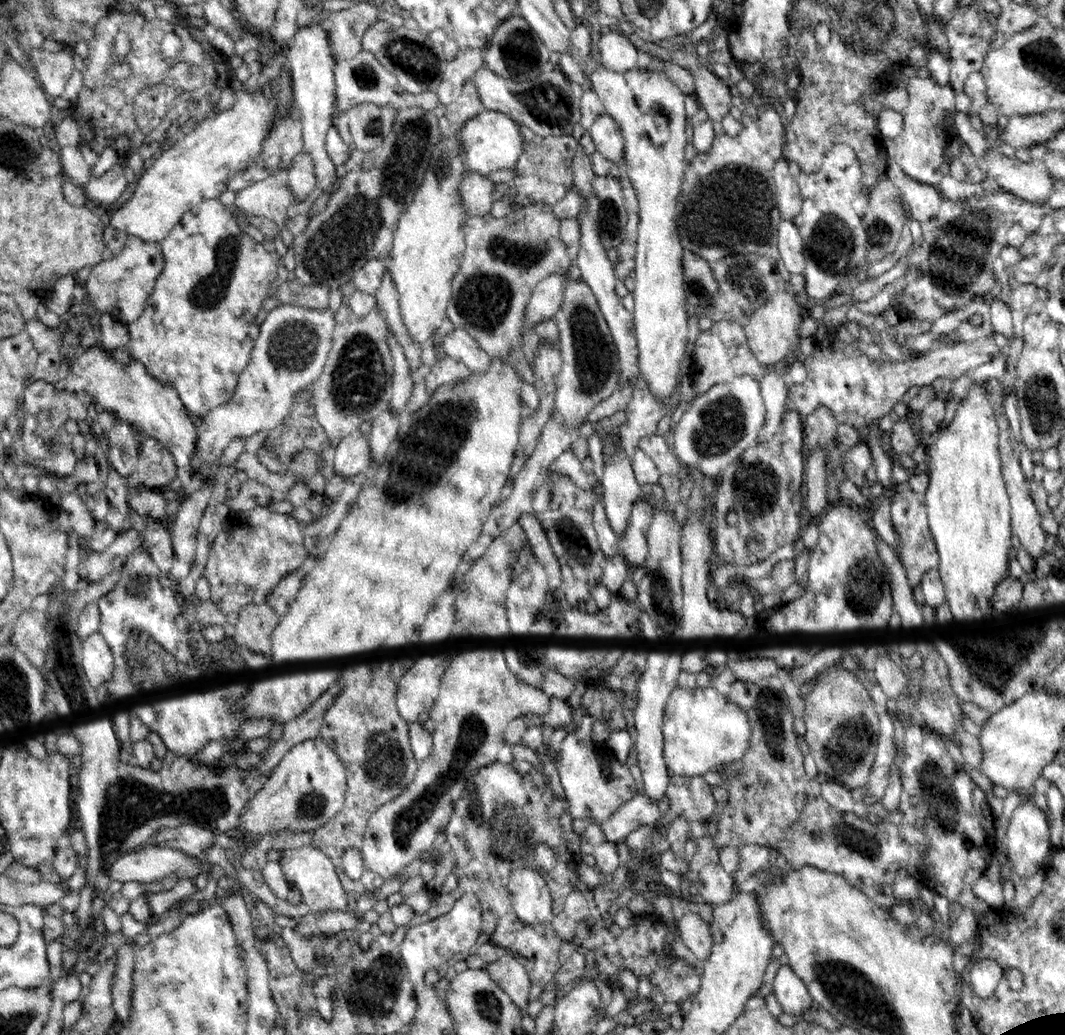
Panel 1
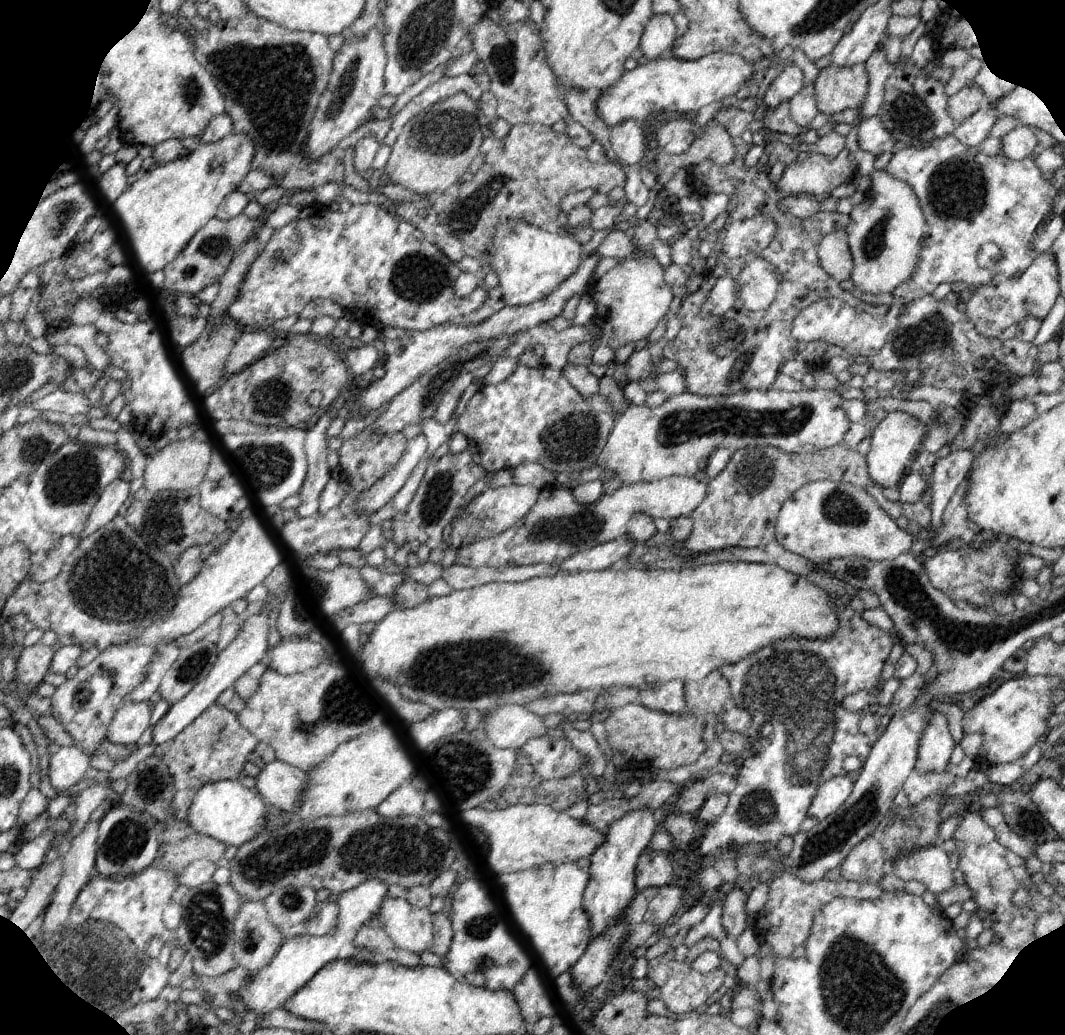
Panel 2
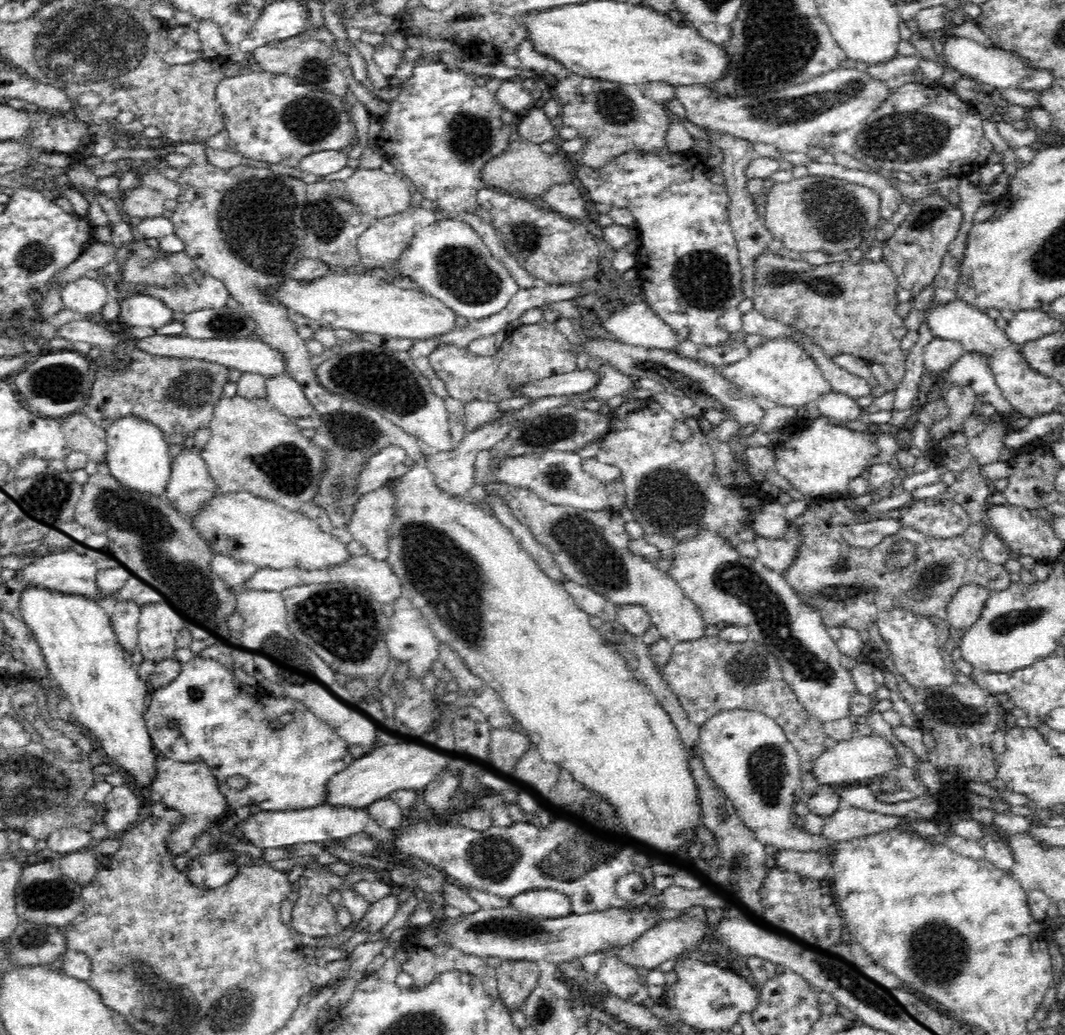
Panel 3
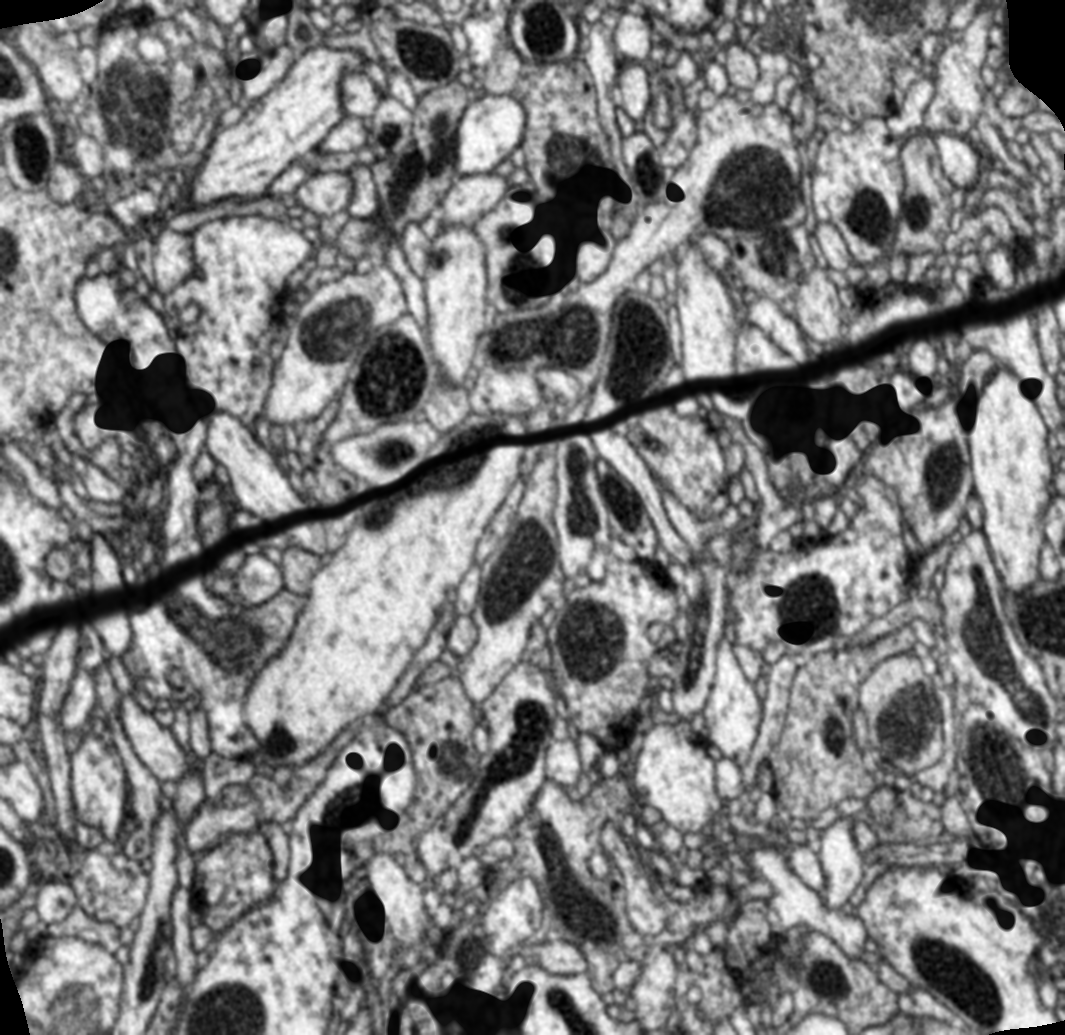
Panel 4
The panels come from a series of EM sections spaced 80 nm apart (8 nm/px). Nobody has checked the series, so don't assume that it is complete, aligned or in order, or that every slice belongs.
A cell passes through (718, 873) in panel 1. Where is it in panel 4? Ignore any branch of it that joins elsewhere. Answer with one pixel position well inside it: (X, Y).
(803, 863)

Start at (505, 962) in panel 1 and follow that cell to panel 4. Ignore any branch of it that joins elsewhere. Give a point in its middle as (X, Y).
(559, 957)

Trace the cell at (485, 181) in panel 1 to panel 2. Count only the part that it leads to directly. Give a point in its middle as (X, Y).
(279, 783)

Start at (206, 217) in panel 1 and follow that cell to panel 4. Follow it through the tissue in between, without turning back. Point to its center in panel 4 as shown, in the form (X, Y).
(243, 259)

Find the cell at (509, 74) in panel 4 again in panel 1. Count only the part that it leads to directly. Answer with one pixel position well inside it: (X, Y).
(467, 106)

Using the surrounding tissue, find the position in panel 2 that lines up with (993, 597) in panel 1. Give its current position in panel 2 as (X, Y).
(191, 163)

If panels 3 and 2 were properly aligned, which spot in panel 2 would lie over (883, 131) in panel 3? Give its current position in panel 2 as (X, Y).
(412, 42)

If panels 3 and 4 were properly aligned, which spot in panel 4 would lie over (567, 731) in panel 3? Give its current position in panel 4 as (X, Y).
(344, 594)

